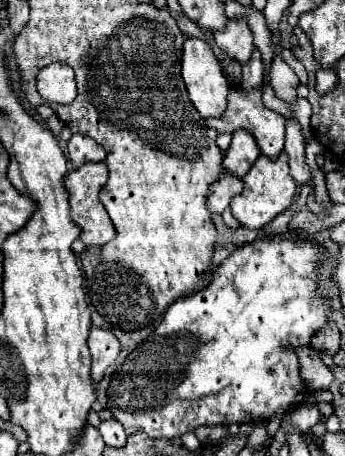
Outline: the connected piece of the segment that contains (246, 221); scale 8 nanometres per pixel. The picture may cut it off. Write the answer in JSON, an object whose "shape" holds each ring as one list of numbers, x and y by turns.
{"shape":[[281,152,281,156,275,162,265,156,259,156,257,162,251,166,251,170,243,176,243,192,231,200,231,212,241,222,241,226,259,232,275,216,279,216,283,210,287,210,293,204,295,192,297,186,289,174,289,160,285,152]]}

